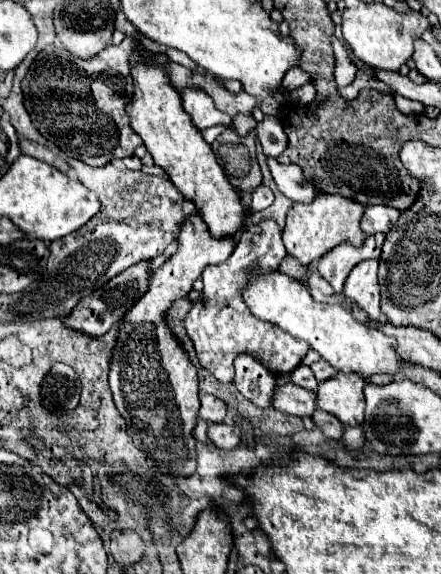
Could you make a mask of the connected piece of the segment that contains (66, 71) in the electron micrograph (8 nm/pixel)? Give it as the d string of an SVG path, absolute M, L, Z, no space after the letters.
M124 37L120 45L110 45L102 49L98 55L90 59L78 59L62 45L50 45L38 53L38 59L30 65L26 77L22 79L22 95L24 107L32 117L34 127L40 131L44 139L54 143L68 157L80 159L92 167L102 167L110 163L114 157L128 157L134 153L142 139L130 129L128 115L124 111L126 103L132 99L132 75L128 57L134 51L134 41Z

